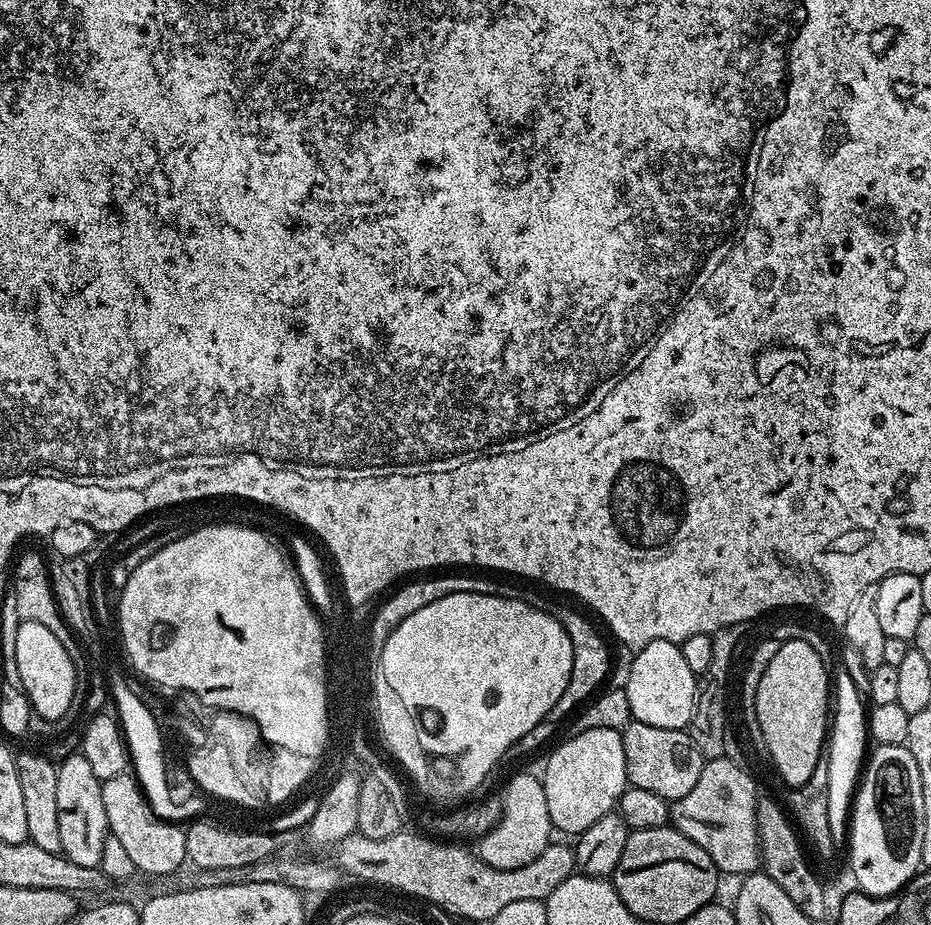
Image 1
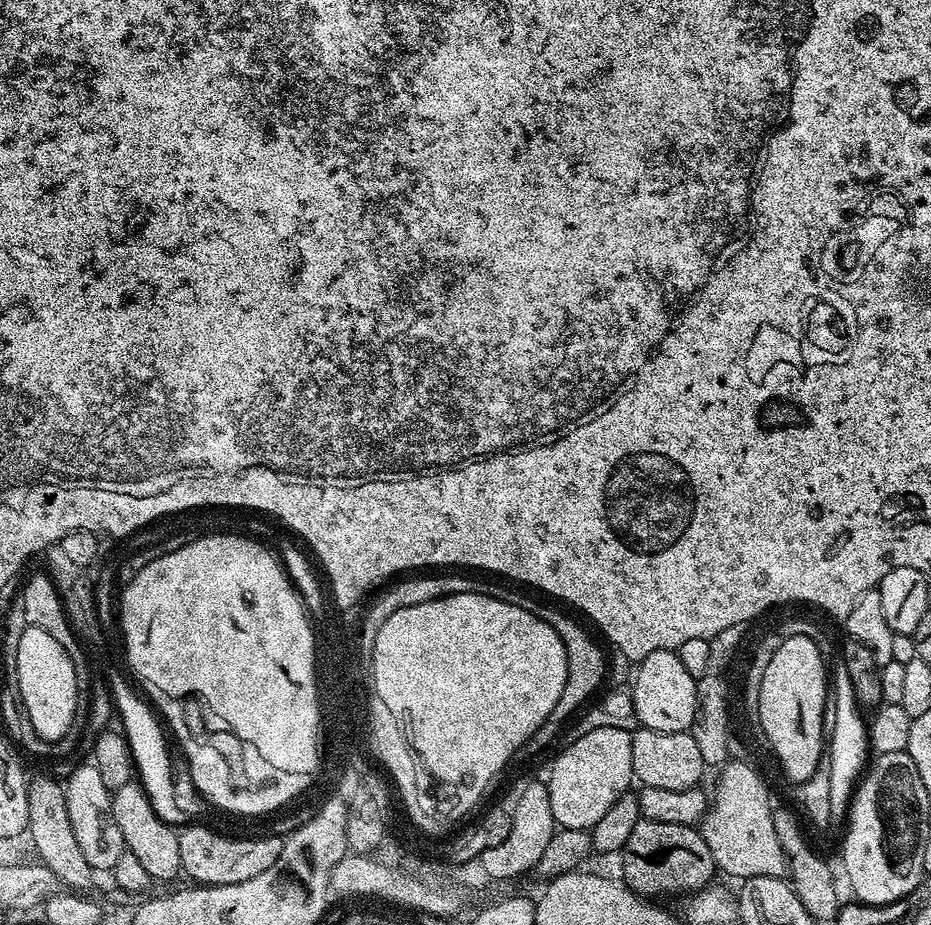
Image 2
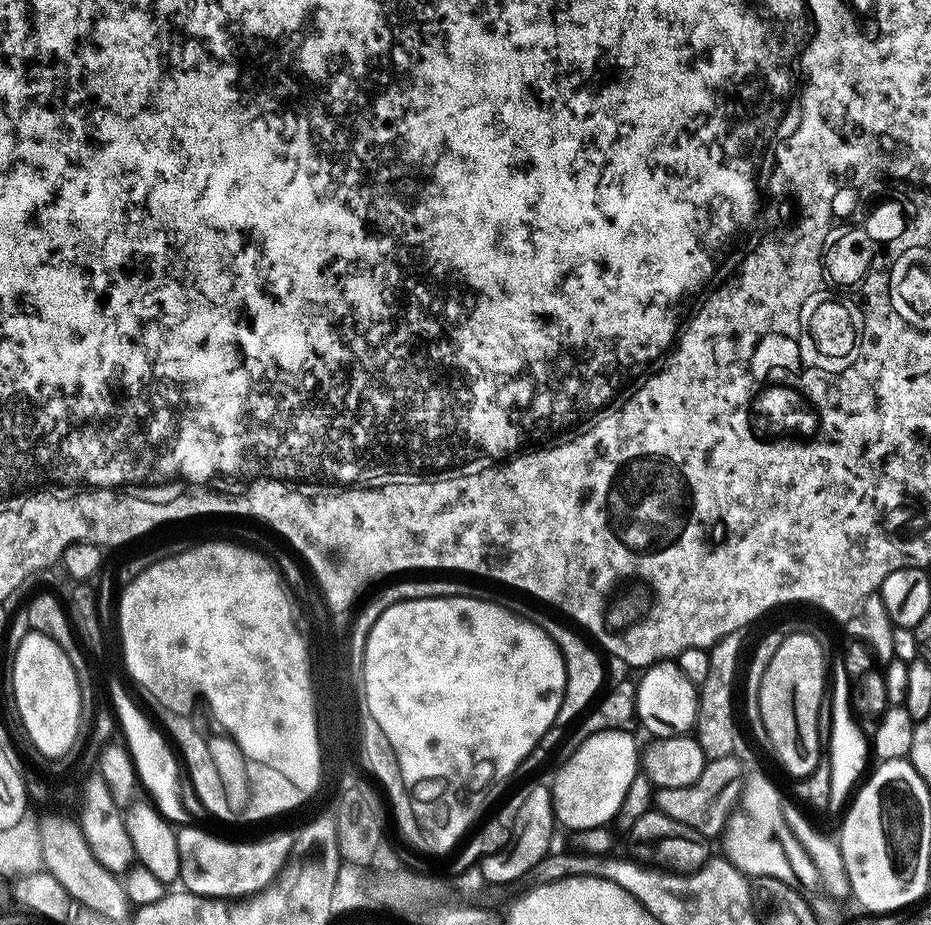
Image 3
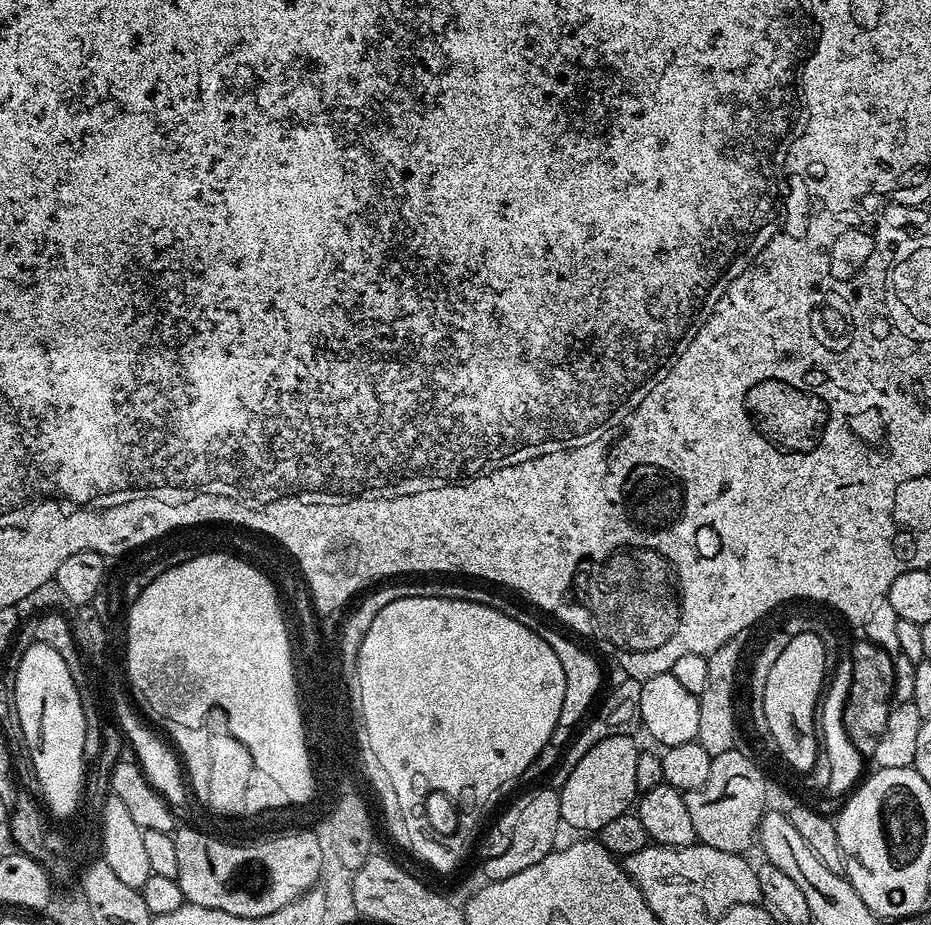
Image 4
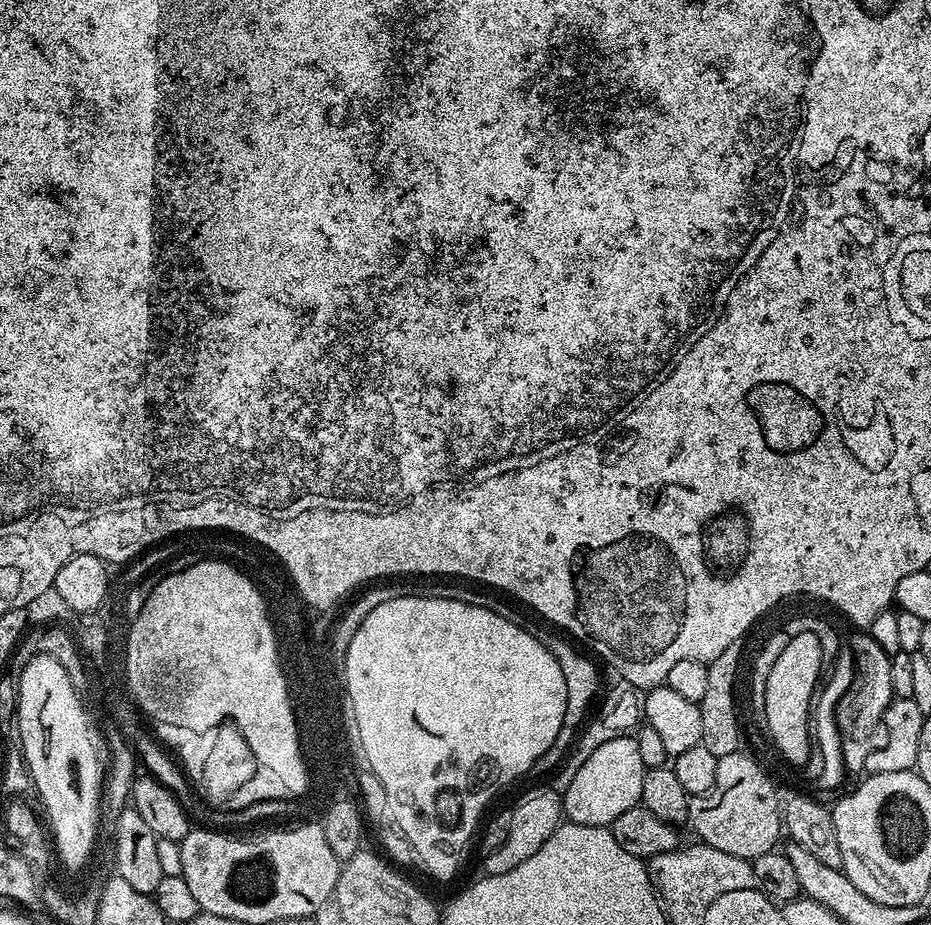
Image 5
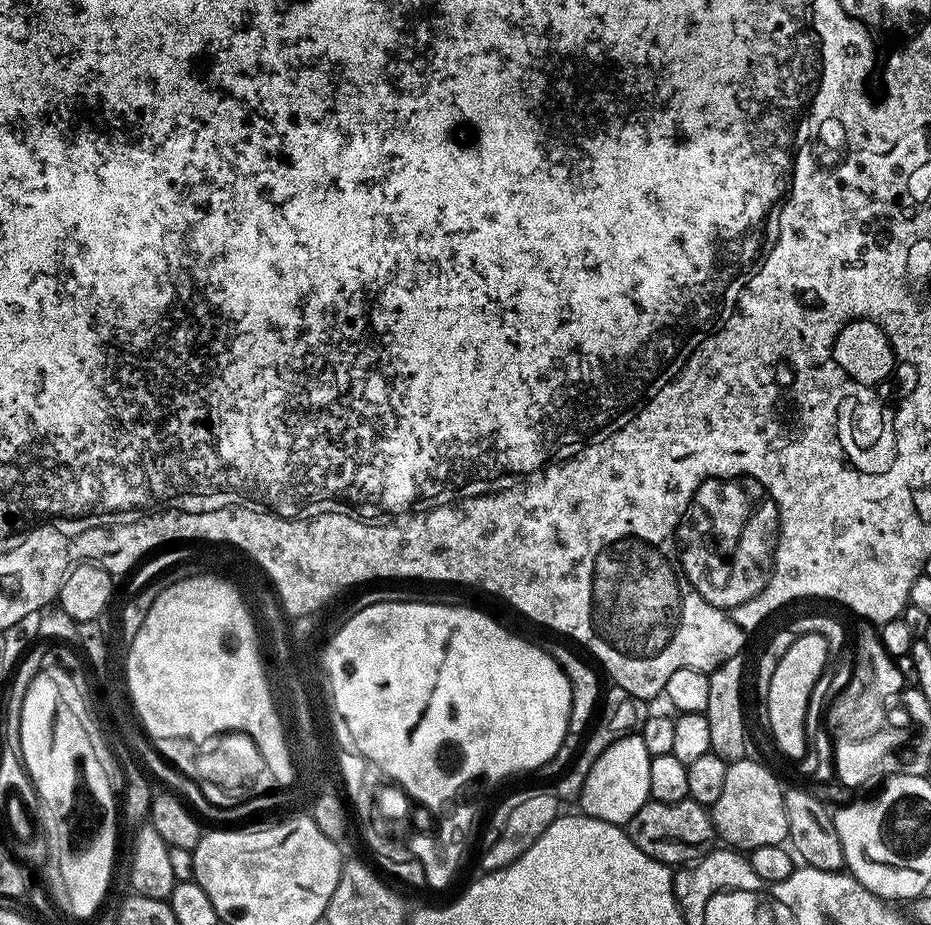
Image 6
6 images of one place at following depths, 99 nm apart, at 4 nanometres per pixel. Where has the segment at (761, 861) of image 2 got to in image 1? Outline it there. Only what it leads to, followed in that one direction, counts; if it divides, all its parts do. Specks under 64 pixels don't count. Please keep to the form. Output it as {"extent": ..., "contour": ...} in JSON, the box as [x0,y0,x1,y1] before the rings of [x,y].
{"extent":[670,755,761,878],"contour":[[[727,755],[708,760],[694,790],[682,798],[671,801],[670,824],[690,842],[702,846],[721,874],[728,872],[743,878],[761,867],[760,839],[756,833],[756,784],[744,768],[739,768]]]}

